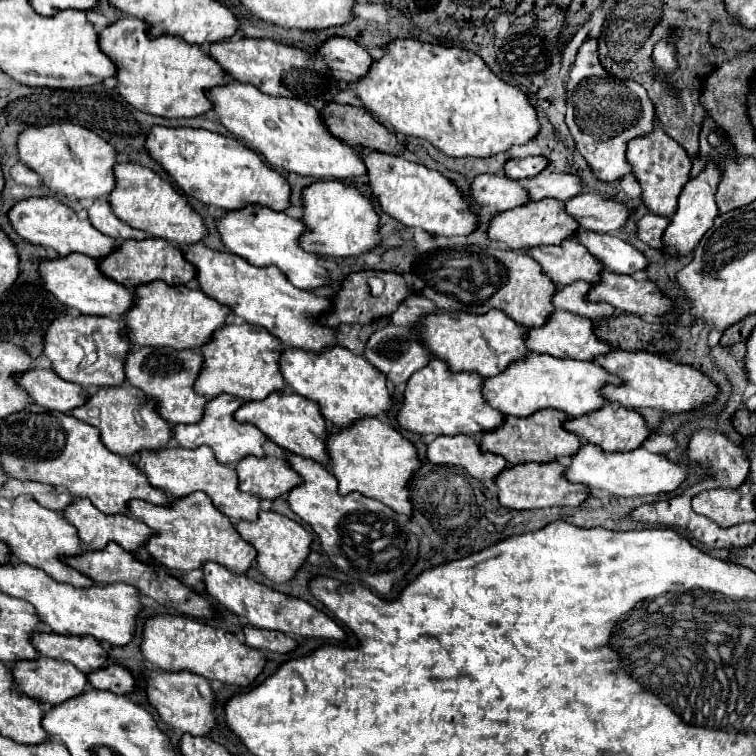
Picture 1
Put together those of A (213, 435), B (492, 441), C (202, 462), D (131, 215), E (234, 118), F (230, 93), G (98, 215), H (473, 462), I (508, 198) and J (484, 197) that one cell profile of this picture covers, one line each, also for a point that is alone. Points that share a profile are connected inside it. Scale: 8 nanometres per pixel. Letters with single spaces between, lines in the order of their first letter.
A
B
C
D
E F
G
H
I J

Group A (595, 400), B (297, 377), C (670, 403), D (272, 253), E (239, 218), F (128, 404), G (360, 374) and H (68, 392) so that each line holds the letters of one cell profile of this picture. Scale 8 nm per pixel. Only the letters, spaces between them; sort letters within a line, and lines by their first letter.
A
B G
C
D E
F
H

